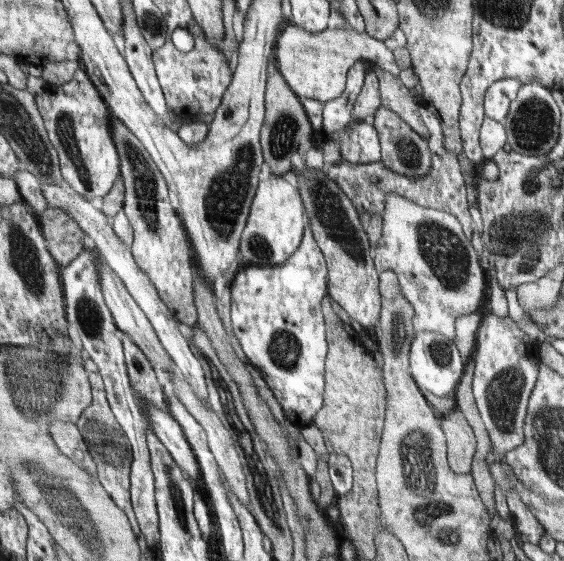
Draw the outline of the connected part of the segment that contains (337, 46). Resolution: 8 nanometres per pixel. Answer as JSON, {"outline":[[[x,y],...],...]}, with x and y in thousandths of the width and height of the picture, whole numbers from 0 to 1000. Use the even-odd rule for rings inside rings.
{"outline":[[[509,41],[500,52],[495,73],[489,75],[489,112],[511,155],[535,176],[553,175],[567,182],[583,182],[601,175],[615,157],[615,132],[631,111],[652,107],[670,119],[706,134],[707,121],[699,109],[695,87],[681,73],[667,71],[649,57],[637,59],[621,50],[603,52],[589,45],[571,57],[555,59]]]}

